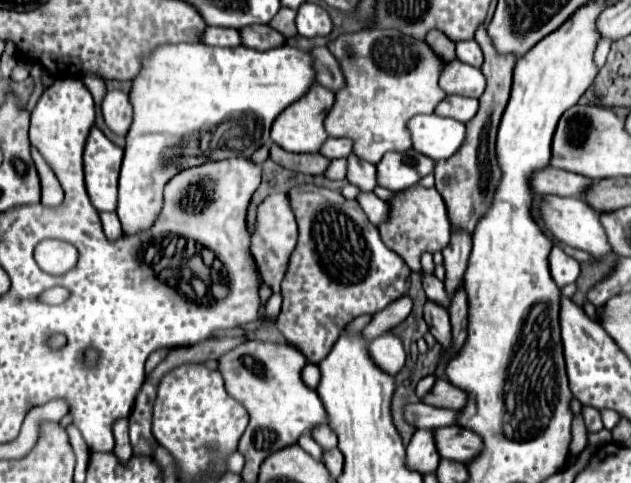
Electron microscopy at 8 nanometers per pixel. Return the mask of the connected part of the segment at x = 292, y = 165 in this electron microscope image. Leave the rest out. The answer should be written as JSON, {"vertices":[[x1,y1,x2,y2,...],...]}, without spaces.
{"vertices":[[274,143,270,147,270,159,290,171,308,175,322,175,330,163,326,157,320,157,320,153,288,153]]}

